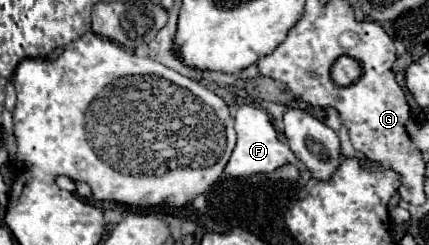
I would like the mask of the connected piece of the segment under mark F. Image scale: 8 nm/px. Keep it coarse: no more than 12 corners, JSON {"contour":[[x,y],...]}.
{"contour":[[244,104],[234,114],[236,148],[226,176],[248,178],[294,164],[266,110]]}

